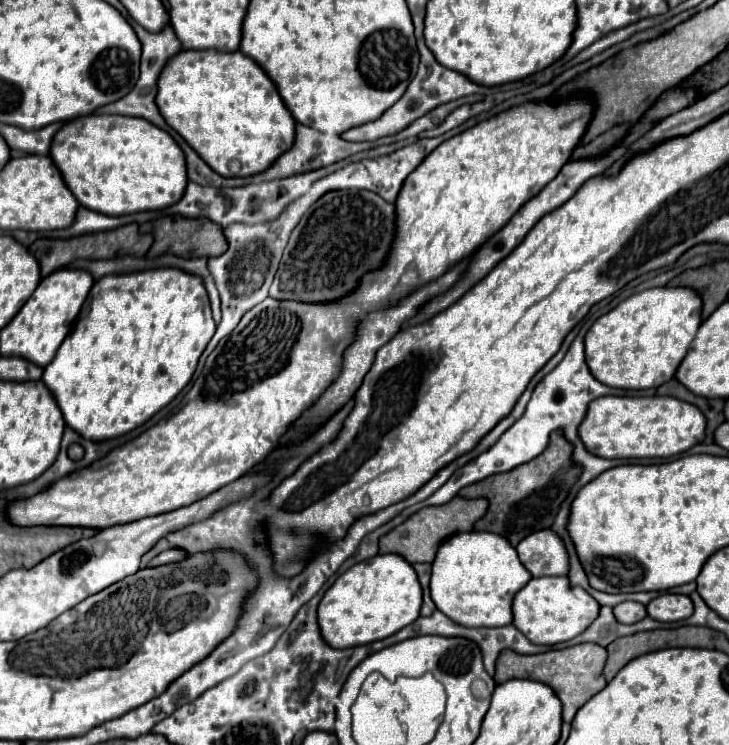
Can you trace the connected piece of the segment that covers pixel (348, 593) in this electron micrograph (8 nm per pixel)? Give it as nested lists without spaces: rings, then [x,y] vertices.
[[[377,554],[367,562],[351,566],[325,592],[319,604],[319,628],[323,640],[333,648],[361,646],[383,640],[417,620],[423,590],[413,566],[397,554]]]

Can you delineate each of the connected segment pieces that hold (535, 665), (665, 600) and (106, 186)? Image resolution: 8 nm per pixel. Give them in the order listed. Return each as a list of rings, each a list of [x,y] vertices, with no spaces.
[[[577,644],[571,648],[549,650],[545,654],[533,654],[533,656],[515,654],[515,652],[505,650],[497,658],[495,682],[501,684],[501,682],[507,682],[511,678],[529,678],[529,680],[537,680],[537,682],[551,686],[563,704],[563,722],[571,722],[575,712],[591,696],[595,696],[599,690],[605,688],[605,684],[607,684],[607,680],[603,678],[605,658],[607,658],[607,650],[599,644]]]
[[[661,594],[647,604],[647,614],[659,622],[677,622],[693,614],[693,602],[683,594]]]
[[[91,114],[67,122],[53,138],[51,158],[61,170],[65,184],[79,200],[79,204],[107,216],[125,216],[169,208],[175,204],[175,200],[181,200],[181,192],[185,192],[185,184],[189,182],[189,178],[185,176],[185,156],[181,156],[181,148],[177,146],[177,142],[155,124],[133,116]]]

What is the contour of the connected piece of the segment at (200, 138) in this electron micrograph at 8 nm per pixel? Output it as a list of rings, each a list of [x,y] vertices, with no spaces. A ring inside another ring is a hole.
[[[181,50],[173,56],[159,78],[157,106],[167,124],[179,132],[189,146],[221,176],[247,178],[265,172],[287,148],[293,146],[297,122],[285,108],[275,84],[263,72],[263,68],[243,56],[241,52],[217,52],[217,50]],[[231,160],[239,162],[239,170],[231,170]]]

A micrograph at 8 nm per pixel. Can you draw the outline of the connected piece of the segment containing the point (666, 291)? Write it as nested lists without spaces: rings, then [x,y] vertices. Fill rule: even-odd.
[[[659,286],[629,296],[601,316],[585,336],[591,374],[599,382],[623,390],[647,390],[669,382],[701,326],[701,306],[703,300],[697,292],[683,286]]]

